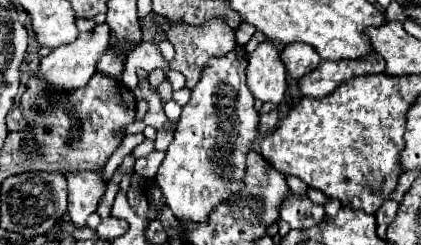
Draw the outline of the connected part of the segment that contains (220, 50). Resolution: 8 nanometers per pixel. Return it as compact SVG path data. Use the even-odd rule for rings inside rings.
M212 18L210 22L204 22L202 26L190 26L190 24L174 24L172 30L166 34L168 40L174 44L176 48L176 56L170 62L172 70L178 70L186 76L186 88L194 88L198 82L198 76L202 74L204 64L212 58L212 56L222 56L228 50L232 50L236 46L236 36L234 30L230 26L226 26L226 22L222 22L222 18Z

